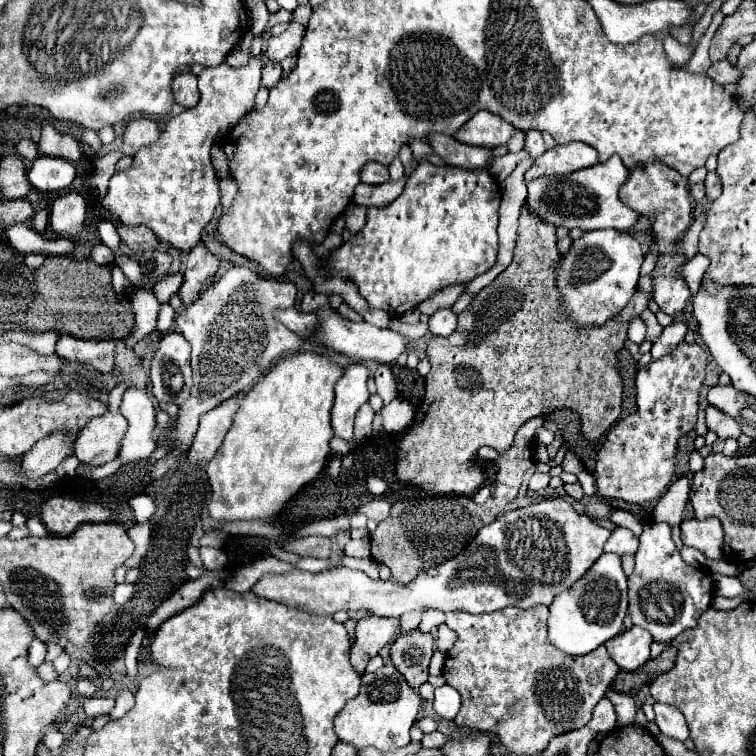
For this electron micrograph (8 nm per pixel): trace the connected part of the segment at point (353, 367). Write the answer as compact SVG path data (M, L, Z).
M351 363L343 369L343 377L335 385L335 405L331 411L333 431L337 437L351 445L355 445L353 439L355 413L369 399L367 375L369 371L363 363Z

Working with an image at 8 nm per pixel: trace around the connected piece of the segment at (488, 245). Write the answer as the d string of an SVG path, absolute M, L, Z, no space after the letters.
M421 161L401 197L387 207L371 207L363 233L325 259L325 273L353 281L373 309L401 315L439 289L467 283L495 265L499 203L499 185L485 169L467 171Z

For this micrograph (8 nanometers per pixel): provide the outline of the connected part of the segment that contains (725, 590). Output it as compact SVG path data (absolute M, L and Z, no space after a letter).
M711 573L715 579L715 595L721 597L737 597L745 591L745 587L741 585L741 581L737 577L727 577L727 575L719 575L719 573Z

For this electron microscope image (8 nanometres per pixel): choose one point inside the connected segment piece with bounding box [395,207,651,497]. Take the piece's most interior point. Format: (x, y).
(514, 355)

